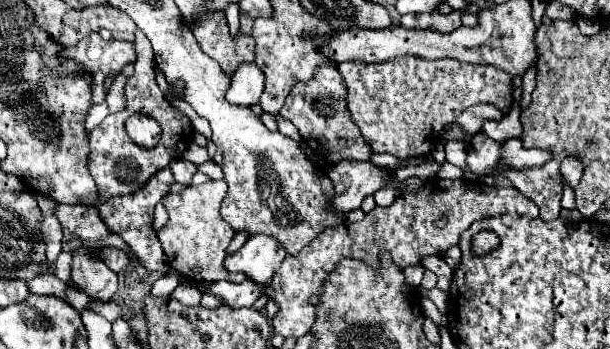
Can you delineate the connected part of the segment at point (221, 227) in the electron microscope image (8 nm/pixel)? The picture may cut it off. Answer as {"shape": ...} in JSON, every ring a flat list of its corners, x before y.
{"shape":[[209,181,205,185,189,185,181,193,183,197,171,197,167,195,163,199,163,205,169,213,169,221,155,231,157,239,165,251,165,257,169,265,181,275,189,277,193,283,215,283,215,281,231,281,241,283,247,279,245,273,229,273,223,267,225,251,233,239,233,229,229,223,225,223,219,215,221,201,227,195,227,183,225,181]]}

